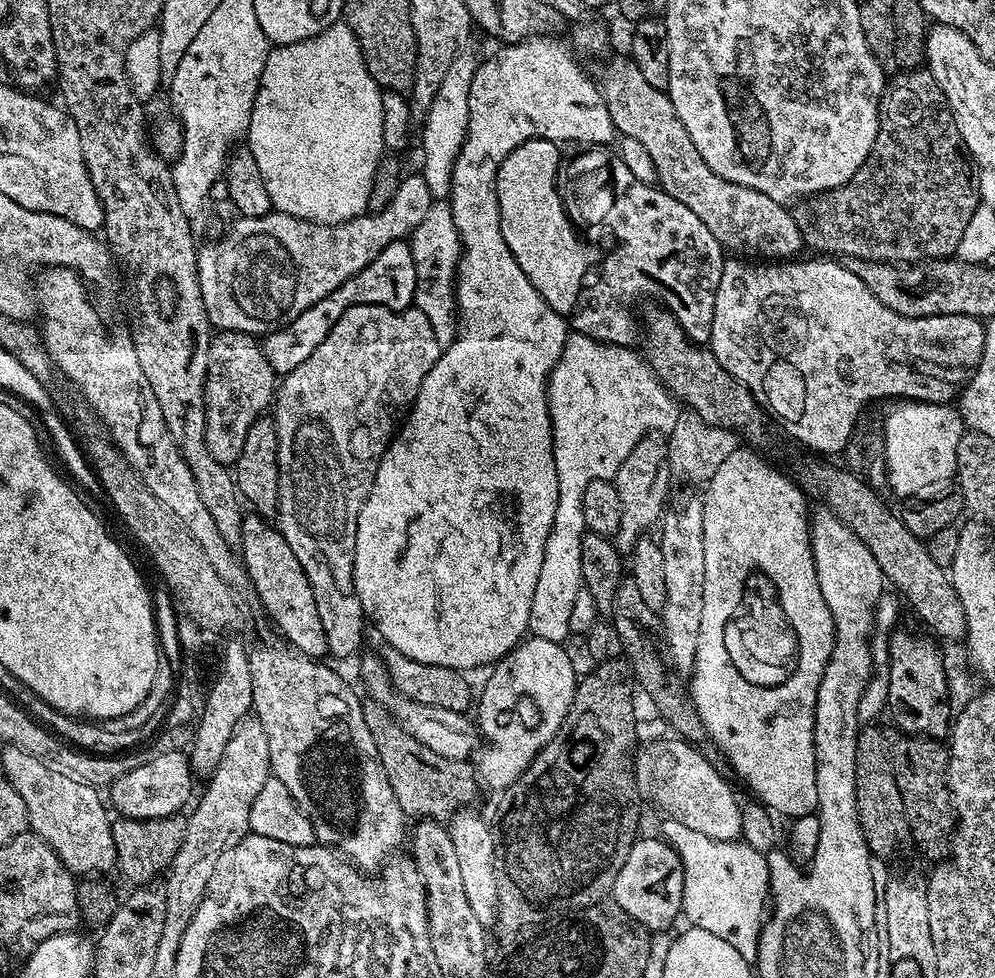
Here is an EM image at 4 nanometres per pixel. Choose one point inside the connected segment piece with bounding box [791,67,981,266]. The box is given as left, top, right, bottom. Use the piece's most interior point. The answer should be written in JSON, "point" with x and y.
{"point":[911,199]}

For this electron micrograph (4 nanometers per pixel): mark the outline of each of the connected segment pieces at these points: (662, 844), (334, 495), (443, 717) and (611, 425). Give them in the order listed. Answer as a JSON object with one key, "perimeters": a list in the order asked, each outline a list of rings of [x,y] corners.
{"perimeters":[[[[642,836],[632,844],[630,854],[626,856],[626,862],[622,864],[622,869],[612,886],[611,895],[620,909],[626,910],[650,932],[656,932],[670,927],[676,918],[679,919],[683,911],[681,906],[683,885],[684,875],[677,851],[661,837]]],[[[381,304],[354,306],[334,322],[334,330],[322,338],[322,346],[318,346],[302,366],[294,366],[294,370],[287,372],[275,389],[278,527],[286,542],[290,542],[294,558],[302,562],[310,590],[314,590],[318,618],[322,618],[322,630],[326,630],[329,657],[344,660],[354,655],[364,640],[366,617],[352,581],[358,514],[370,494],[384,451],[415,402],[422,378],[430,374],[441,351],[430,318],[415,306],[403,312],[395,312]]],[[[379,655],[368,656],[361,662],[360,676],[364,679],[364,688],[368,691],[367,695],[378,701],[382,706],[386,706],[386,710],[390,715],[411,736],[418,738],[418,742],[422,742],[422,746],[434,750],[434,754],[442,754],[442,758],[453,762],[464,762],[477,751],[478,729],[465,713],[455,712],[442,706],[426,706],[422,702],[414,702],[403,696],[402,693],[397,692],[391,678],[388,676],[384,661]]],[[[572,334],[569,335],[568,341],[564,344],[562,354],[558,358],[558,362],[554,366],[554,370],[548,374],[548,409],[550,410],[550,422],[552,423],[552,449],[554,450],[554,466],[558,470],[558,510],[554,510],[554,526],[550,526],[550,534],[546,538],[546,550],[542,554],[542,570],[538,573],[538,586],[534,586],[534,598],[530,606],[530,622],[528,623],[528,632],[535,639],[545,640],[546,642],[554,642],[555,644],[564,644],[570,636],[570,614],[573,613],[574,600],[578,592],[584,588],[584,575],[582,574],[582,538],[586,531],[586,518],[582,515],[582,494],[586,494],[586,486],[590,486],[590,482],[595,480],[615,481],[618,474],[618,465],[626,462],[630,450],[634,450],[634,446],[638,446],[638,442],[644,436],[653,434],[667,434],[674,430],[674,422],[678,422],[682,411],[681,405],[675,396],[661,384],[660,379],[654,375],[651,368],[642,359],[639,351],[632,352],[627,356],[625,345],[623,344],[605,344],[602,351],[596,352],[592,356],[592,348],[597,347],[594,338]]]]}

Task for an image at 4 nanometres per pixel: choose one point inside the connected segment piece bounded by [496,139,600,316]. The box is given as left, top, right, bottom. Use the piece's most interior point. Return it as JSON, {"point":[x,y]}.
{"point":[534,222]}

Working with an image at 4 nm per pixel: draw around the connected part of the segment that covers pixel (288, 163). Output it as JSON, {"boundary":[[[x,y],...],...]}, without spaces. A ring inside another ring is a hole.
{"boundary":[[[337,22],[314,38],[273,47],[250,114],[246,146],[262,170],[262,182],[277,212],[319,224],[341,224],[369,211],[374,170],[385,155],[382,138],[382,90],[366,70],[360,40],[346,22]]]}

